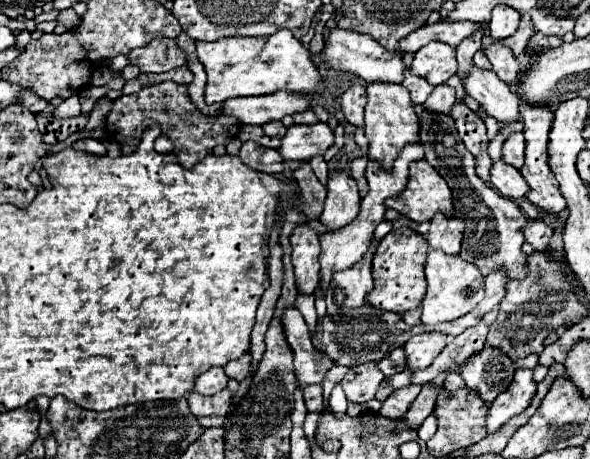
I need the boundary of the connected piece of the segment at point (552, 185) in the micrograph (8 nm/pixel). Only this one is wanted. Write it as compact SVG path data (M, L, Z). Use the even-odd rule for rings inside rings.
M521 103L521 119L523 119L523 135L525 135L525 141L527 141L527 149L525 149L525 165L521 169L521 175L527 179L529 183L529 193L525 195L535 207L543 209L545 213L559 213L565 209L565 199L559 191L559 185L557 185L557 179L547 163L547 135L549 135L549 129L551 129L551 123L553 123L553 113L549 107L543 107L543 105L529 105L529 103Z

